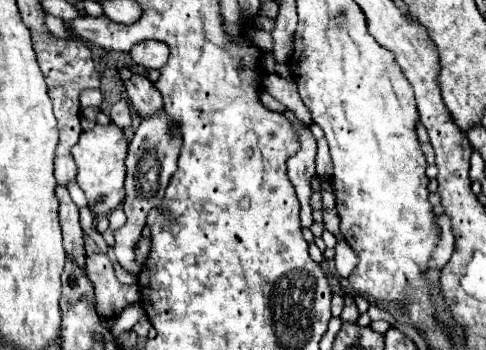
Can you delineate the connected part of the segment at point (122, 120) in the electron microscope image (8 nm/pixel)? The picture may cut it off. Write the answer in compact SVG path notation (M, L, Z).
M120 100L112 106L110 110L110 122L116 124L118 128L128 128L132 124L132 118L130 118L130 106L126 100Z

